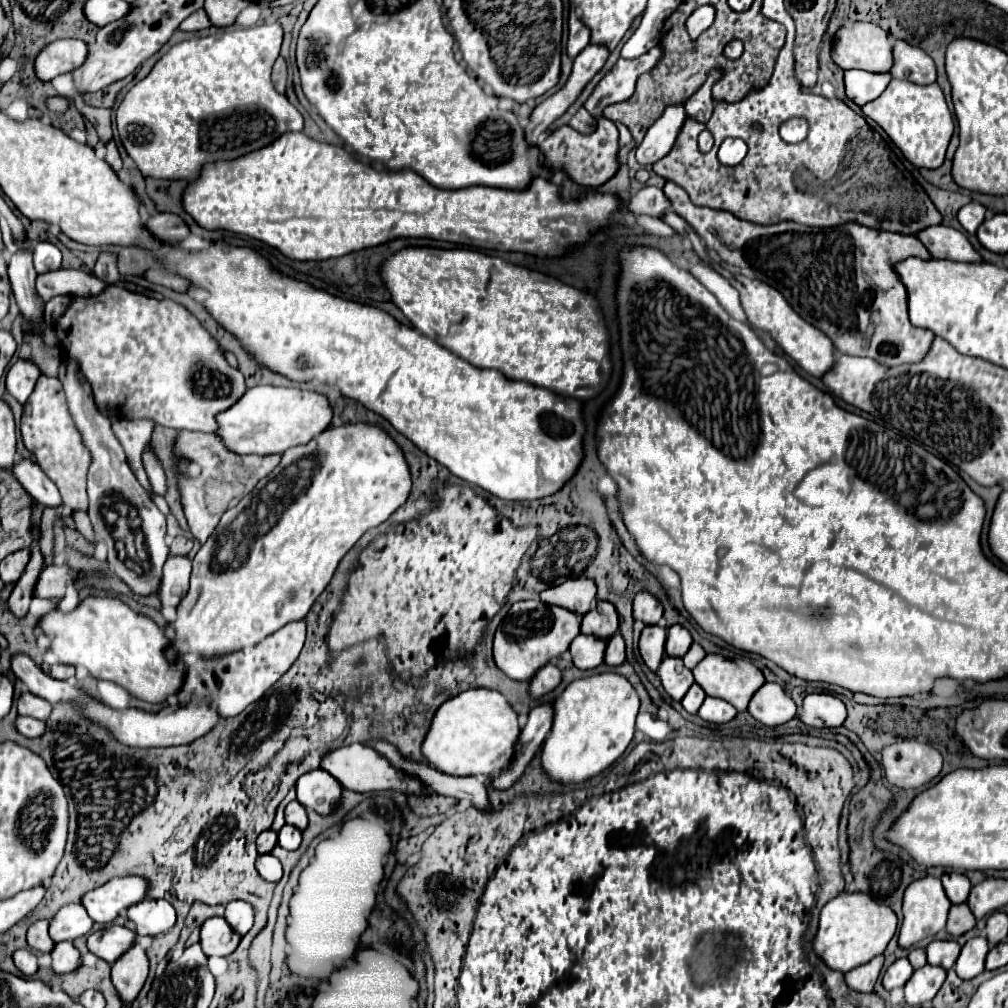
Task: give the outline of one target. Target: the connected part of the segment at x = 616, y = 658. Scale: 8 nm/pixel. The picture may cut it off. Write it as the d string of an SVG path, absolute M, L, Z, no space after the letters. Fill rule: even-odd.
M616 633L616 637L610 637L608 645L606 645L606 655L604 655L604 663L608 667L618 667L622 665L626 659L626 653L624 653L624 641L622 641L622 635Z

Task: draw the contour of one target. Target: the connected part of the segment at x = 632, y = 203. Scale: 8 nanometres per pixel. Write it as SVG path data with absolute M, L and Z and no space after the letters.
M642 187L636 195L630 197L626 209L632 211L634 215L646 213L646 215L654 215L660 217L666 209L670 207L670 203L666 201L664 193L658 191L658 187Z

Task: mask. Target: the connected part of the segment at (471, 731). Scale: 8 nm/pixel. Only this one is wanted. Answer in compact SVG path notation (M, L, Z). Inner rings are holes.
M468 689L438 707L420 749L426 763L440 773L454 777L494 775L510 763L518 729L518 715L498 691Z

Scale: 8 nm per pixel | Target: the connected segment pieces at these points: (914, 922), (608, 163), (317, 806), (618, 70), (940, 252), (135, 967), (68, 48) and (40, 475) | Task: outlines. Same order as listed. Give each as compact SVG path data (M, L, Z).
M924 877L914 881L904 893L904 919L898 935L898 945L902 949L910 949L924 937L934 937L946 927L948 909L950 901L942 889L940 879Z
M604 117L598 119L598 127L592 135L582 135L576 129L572 129L570 125L564 125L564 127L556 129L554 133L550 133L540 143L540 149L544 151L544 161L546 161L546 157L550 157L550 161L554 161L554 165L558 165L558 169L566 169L568 175L580 185L598 187L598 185L606 183L618 169L618 163L616 163L618 129L612 121L608 121Z
M314 769L298 779L296 793L298 793L298 801L306 809L312 809L318 815L326 817L338 811L342 799L342 785L328 771Z
M656 45L644 55L640 55L638 59L632 59L632 61L618 59L614 69L596 85L594 93L584 103L586 111L590 115L600 115L606 106L630 99L638 77L650 71L662 55L664 55L664 49Z
M938 225L924 229L918 233L918 239L924 243L924 247L930 251L934 259L948 259L958 263L982 263L982 255L972 247L972 243L966 239L964 233Z
M138 943L134 945L134 949L130 949L130 953L124 953L112 965L112 983L118 989L118 997L126 1007L130 1007L136 1001L146 977L148 977L148 957L138 947Z
M60 39L42 49L36 57L36 75L42 81L52 81L54 77L68 73L82 65L88 57L88 45L78 39Z
M18 459L12 469L14 477L20 485L44 507L58 507L62 503L56 485L48 479L48 475L38 467L32 459Z

